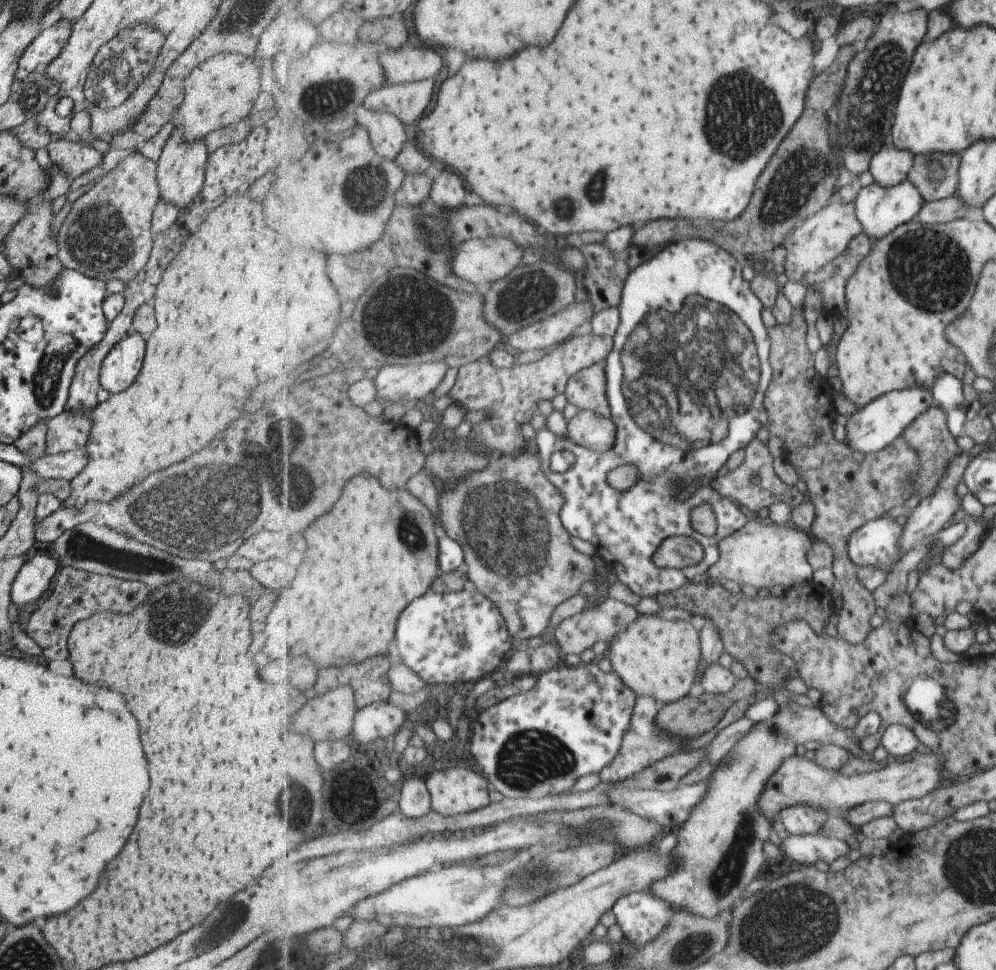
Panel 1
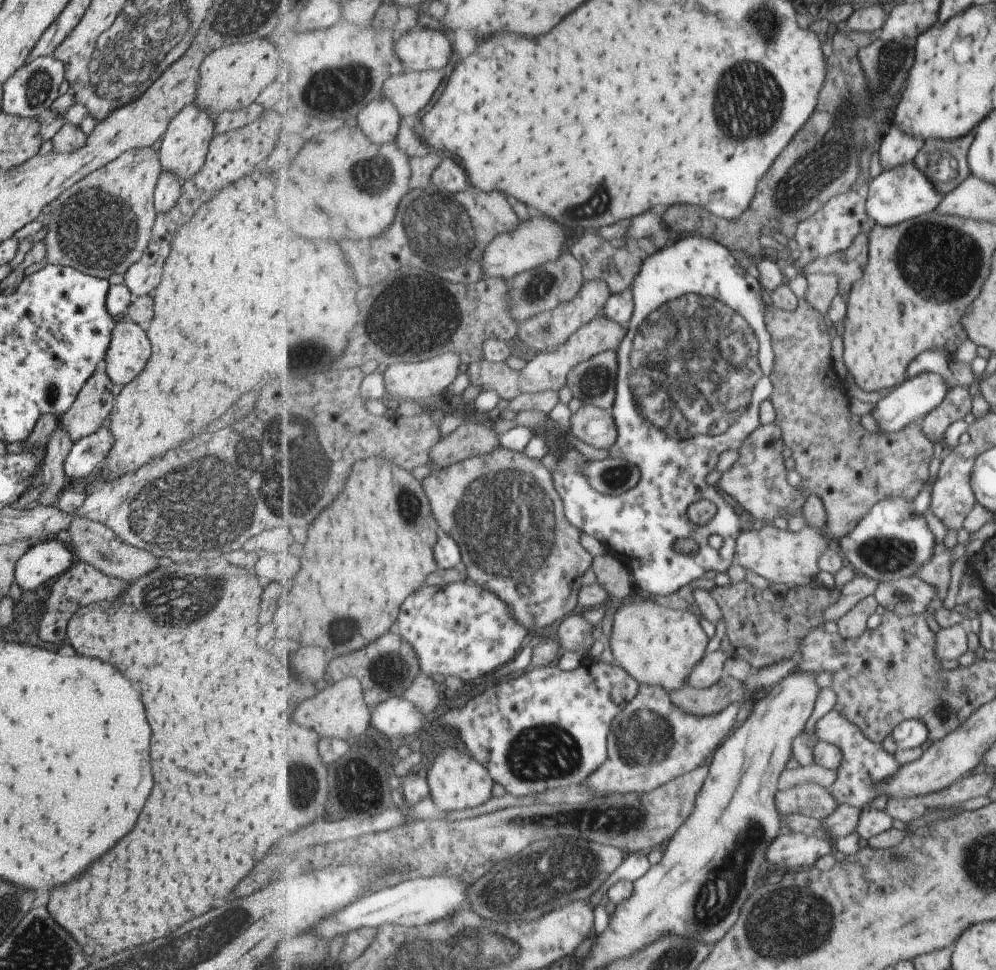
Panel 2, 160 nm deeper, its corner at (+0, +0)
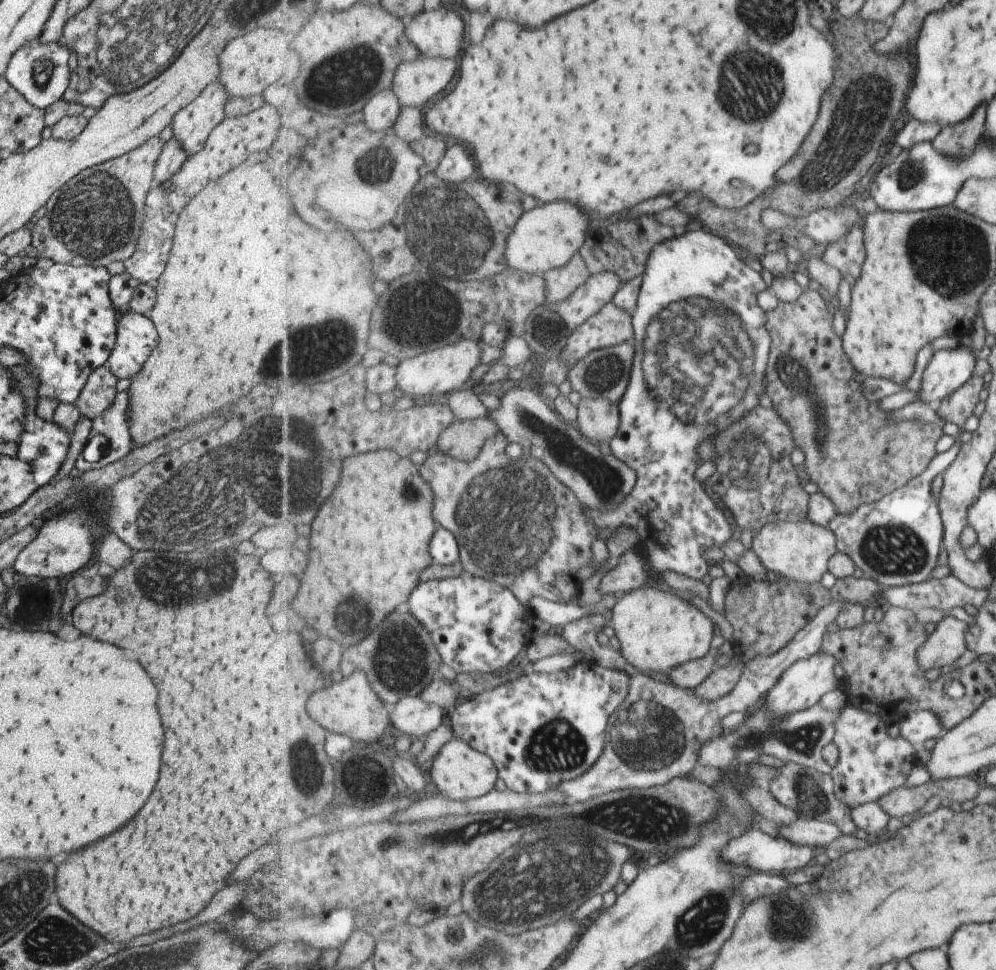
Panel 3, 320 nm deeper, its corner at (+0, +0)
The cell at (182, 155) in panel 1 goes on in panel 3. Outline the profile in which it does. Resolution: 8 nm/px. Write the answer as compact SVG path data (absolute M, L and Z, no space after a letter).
M215 80L209 83L189 104L186 104L175 113L170 122L172 136L181 143L182 149L187 156L200 151L211 129L223 120L225 100L227 100L225 88L219 81Z

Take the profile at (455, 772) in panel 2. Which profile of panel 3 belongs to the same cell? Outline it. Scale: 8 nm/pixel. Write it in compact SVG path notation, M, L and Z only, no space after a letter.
M453 736L445 743L429 764L432 780L439 792L451 800L471 800L489 794L499 777L496 762L480 750L474 749L465 739Z

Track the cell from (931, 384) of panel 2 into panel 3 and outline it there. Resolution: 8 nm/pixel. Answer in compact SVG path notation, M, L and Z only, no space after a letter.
M958 344L951 349L943 349L933 354L921 380L920 398L915 401L937 406L956 388L973 375L976 356L971 349Z

